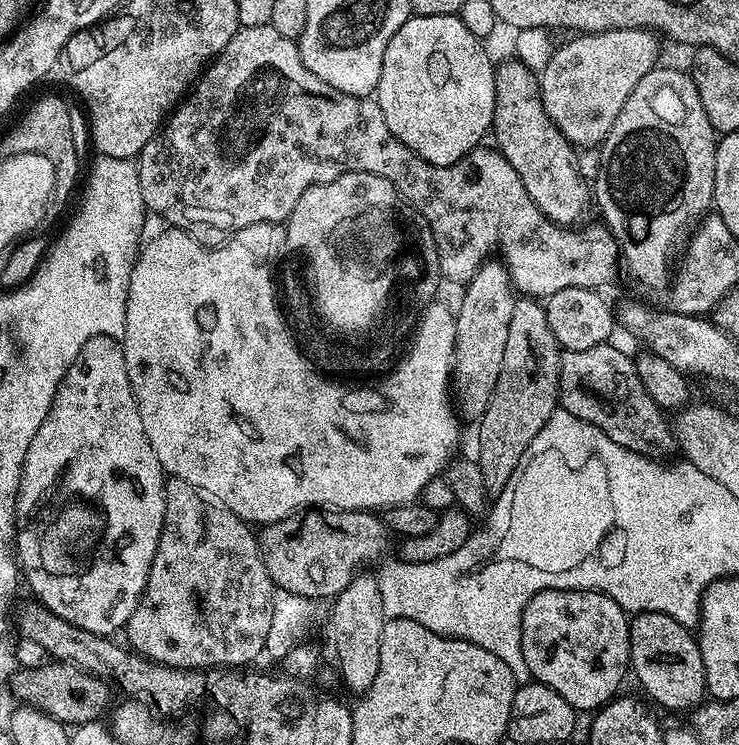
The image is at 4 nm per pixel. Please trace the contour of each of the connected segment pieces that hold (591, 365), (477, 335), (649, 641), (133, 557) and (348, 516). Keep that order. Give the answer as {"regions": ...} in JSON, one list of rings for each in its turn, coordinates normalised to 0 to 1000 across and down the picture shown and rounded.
{"regions":[[[[832,460],[811,462],[798,464],[798,470],[777,470],[763,472],[758,481],[758,534],[756,546],[765,548],[777,561],[788,561],[788,566],[798,566],[825,588],[825,593],[836,593],[854,607],[862,607],[870,612],[880,612],[884,617],[893,620],[917,601],[917,592],[911,570],[900,554],[874,529],[874,518],[869,518],[869,507],[863,507],[861,485],[853,477],[848,478],[839,467],[832,467]]],[[[662,348],[654,357],[644,364],[643,370],[637,376],[632,377],[631,385],[633,387],[628,392],[628,399],[622,403],[622,419],[616,420],[617,427],[617,487],[614,490],[614,521],[616,521],[616,541],[620,544],[620,553],[629,565],[639,564],[639,566],[648,565],[650,560],[655,557],[658,545],[663,545],[663,534],[668,529],[668,518],[674,518],[674,502],[679,497],[679,474],[685,471],[685,448],[690,448],[690,427],[696,421],[696,411],[701,401],[700,393],[696,391],[689,374],[687,374],[687,358],[675,348]]],[[[894,821],[859,823],[850,840],[850,885],[854,906],[855,902],[861,906],[862,915],[871,922],[870,933],[884,946],[894,945],[909,956],[930,957],[954,944],[958,917],[946,858],[912,835],[912,830]]],[[[129,451],[111,464],[106,481],[93,491],[92,499],[76,525],[73,540],[57,566],[51,572],[51,583],[46,583],[46,593],[41,593],[41,604],[35,604],[35,620],[30,626],[27,660],[22,666],[22,728],[20,737],[30,773],[38,777],[38,789],[45,795],[55,816],[70,826],[116,846],[122,851],[150,855],[172,839],[176,824],[187,813],[195,788],[203,770],[203,760],[208,754],[208,744],[214,738],[214,722],[219,717],[222,691],[225,690],[225,668],[222,651],[225,635],[214,620],[214,609],[208,609],[208,599],[203,599],[203,588],[198,588],[198,577],[192,577],[192,556],[187,556],[187,540],[181,534],[181,523],[176,518],[176,502],[171,502],[171,481],[161,455],[149,451]]],[[[407,685],[369,703],[356,705],[350,715],[352,742],[369,785],[394,797],[409,799],[429,808],[448,807],[494,760],[503,760],[525,736],[528,714],[509,687],[463,687],[459,685]]]]}

